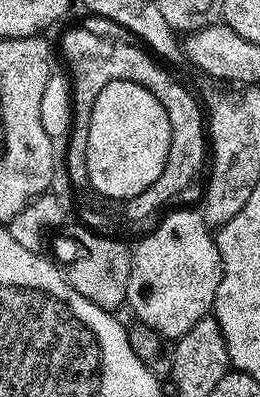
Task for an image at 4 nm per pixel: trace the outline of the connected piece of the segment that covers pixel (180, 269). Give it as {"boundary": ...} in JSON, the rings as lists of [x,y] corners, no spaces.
{"boundary":[[[188,208],[172,212],[149,236],[141,238],[140,245],[132,248],[127,307],[132,307],[136,315],[133,317],[139,323],[150,326],[159,336],[175,342],[182,334],[186,334],[186,330],[190,330],[190,326],[194,326],[194,322],[213,311],[223,273],[222,254],[216,245],[213,229],[204,221],[203,215],[199,211],[191,212]]]}

